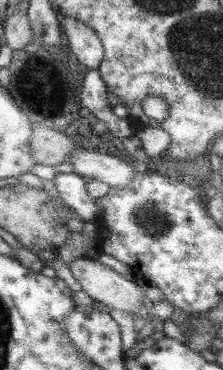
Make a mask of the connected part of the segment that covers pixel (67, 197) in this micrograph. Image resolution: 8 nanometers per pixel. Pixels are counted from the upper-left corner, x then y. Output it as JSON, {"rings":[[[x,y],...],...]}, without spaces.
{"rings":[[[67,172],[57,173],[51,181],[63,204],[77,214],[81,221],[96,224],[96,208],[94,200],[87,194],[87,179],[74,172]]]}

